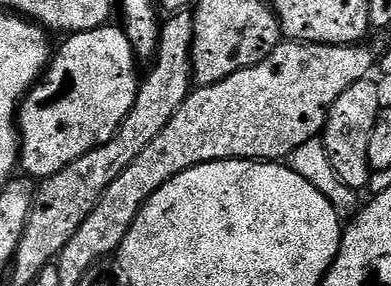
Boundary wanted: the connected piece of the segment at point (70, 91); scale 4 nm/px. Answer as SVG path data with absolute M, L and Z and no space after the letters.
M104 26L88 32L68 35L63 45L58 45L52 55L46 72L38 84L23 97L19 106L19 163L28 177L42 182L48 180L57 170L65 170L69 162L77 162L81 154L89 154L97 146L109 142L121 126L121 122L133 110L133 102L139 94L141 72L135 69L137 57L129 38L122 27Z

